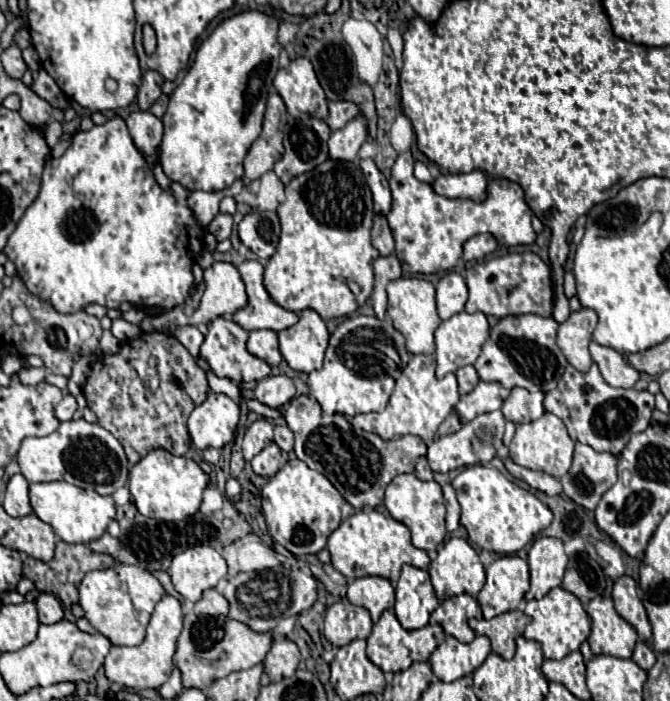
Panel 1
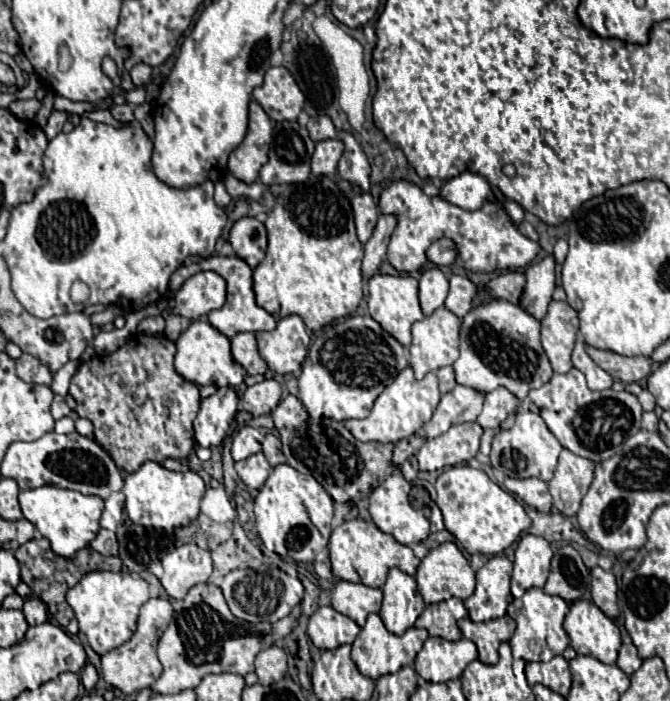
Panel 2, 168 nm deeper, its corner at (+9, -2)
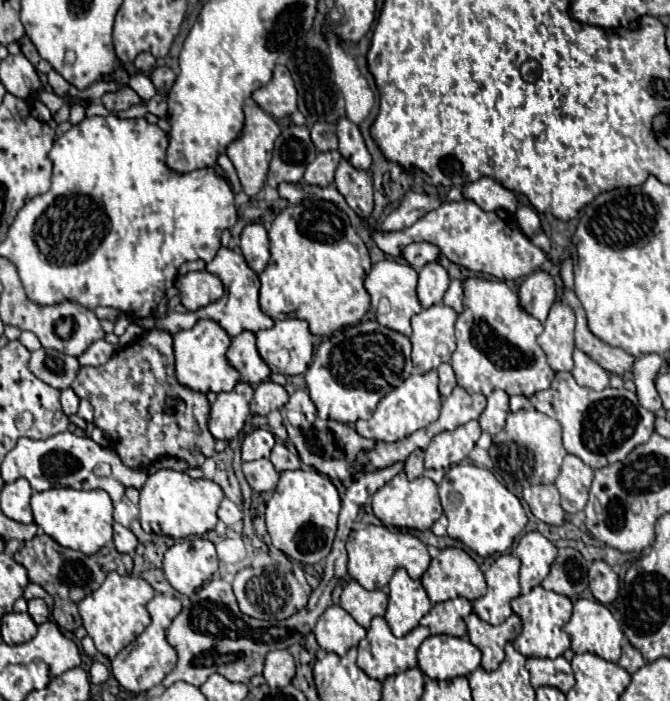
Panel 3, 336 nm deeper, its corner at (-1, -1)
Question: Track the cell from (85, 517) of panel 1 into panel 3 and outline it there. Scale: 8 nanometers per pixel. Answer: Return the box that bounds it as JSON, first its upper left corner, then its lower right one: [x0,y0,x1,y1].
[32,489,112,555]

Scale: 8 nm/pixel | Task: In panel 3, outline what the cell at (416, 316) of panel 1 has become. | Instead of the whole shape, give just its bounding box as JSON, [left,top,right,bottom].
[364,259,422,337]

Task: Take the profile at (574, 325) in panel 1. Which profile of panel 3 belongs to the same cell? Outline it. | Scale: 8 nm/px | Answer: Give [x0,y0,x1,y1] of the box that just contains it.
[538,301,574,371]

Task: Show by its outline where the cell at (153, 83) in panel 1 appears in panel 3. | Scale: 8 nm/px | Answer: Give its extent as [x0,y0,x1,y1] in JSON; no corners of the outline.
[134,53,156,73]

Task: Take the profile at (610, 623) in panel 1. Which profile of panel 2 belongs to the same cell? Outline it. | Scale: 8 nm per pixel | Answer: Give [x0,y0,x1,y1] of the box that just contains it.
[564,600,622,664]

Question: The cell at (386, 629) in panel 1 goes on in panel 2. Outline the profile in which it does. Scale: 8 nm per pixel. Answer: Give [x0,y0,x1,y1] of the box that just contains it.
[352,614,428,680]

